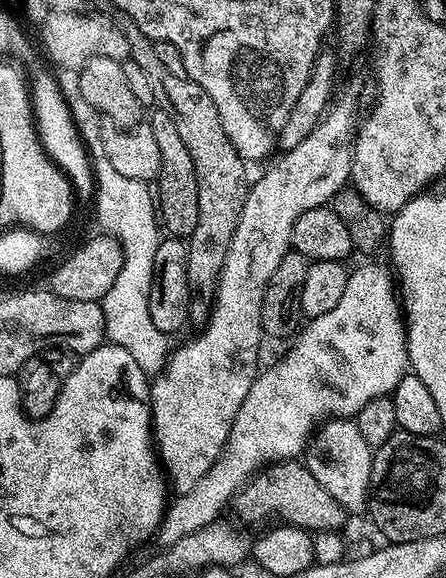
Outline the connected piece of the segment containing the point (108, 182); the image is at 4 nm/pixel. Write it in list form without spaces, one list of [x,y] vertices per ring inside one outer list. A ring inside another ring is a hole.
[[[66,72],[60,78],[61,93],[65,97],[67,107],[73,116],[73,122],[81,135],[85,148],[92,158],[91,164],[95,174],[95,202],[97,201],[97,221],[104,232],[110,237],[117,238],[125,258],[115,283],[111,283],[111,291],[102,297],[99,304],[105,316],[105,341],[111,345],[123,347],[143,367],[146,375],[160,373],[169,361],[171,352],[170,334],[159,331],[151,320],[151,279],[155,267],[155,251],[163,240],[159,228],[159,217],[155,212],[155,197],[150,186],[139,179],[127,179],[107,163],[103,151],[103,135],[101,126],[103,118],[87,99],[83,99],[83,91],[79,91],[77,73]],[[158,229],[158,230],[157,230]]]

